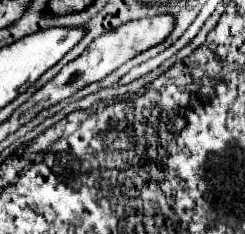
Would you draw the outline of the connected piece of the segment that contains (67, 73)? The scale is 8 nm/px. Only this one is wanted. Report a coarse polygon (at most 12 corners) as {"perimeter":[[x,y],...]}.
{"perimeter":[[159,16],[99,36],[65,64],[45,92],[45,108],[103,80],[157,46],[171,28]]}

